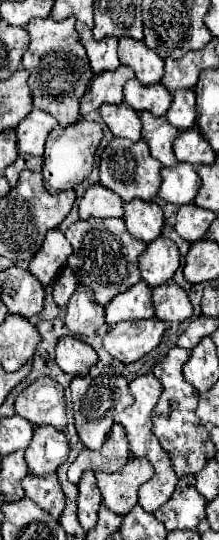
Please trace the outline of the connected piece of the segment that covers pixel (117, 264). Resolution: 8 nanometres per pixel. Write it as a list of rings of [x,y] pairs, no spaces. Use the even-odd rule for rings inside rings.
[[[87,219],[87,221],[77,221],[77,223],[73,223],[67,229],[65,237],[73,245],[73,253],[69,255],[67,263],[69,263],[71,271],[75,273],[77,281],[93,291],[93,299],[97,303],[107,305],[111,297],[115,297],[117,293],[121,293],[127,287],[131,287],[137,281],[141,281],[141,275],[139,275],[139,255],[145,251],[147,243],[131,237],[127,227],[125,227],[125,223],[123,223],[123,219]]]

